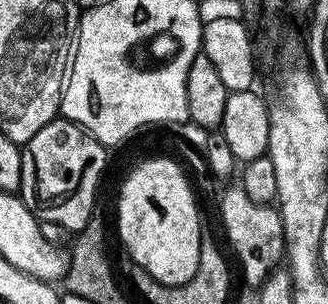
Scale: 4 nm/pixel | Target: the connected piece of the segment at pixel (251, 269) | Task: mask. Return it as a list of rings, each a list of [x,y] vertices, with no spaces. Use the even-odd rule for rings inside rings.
[[[242,185],[227,187],[223,191],[223,227],[227,230],[227,239],[243,266],[243,275],[254,285],[261,285],[267,280],[268,275],[280,266],[285,255],[285,240],[283,238],[283,219],[278,210],[271,203],[258,203],[249,197]]]

